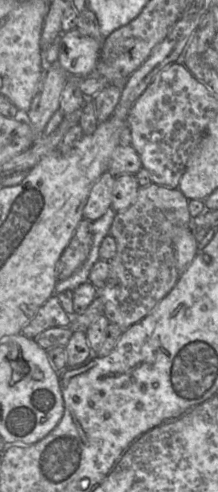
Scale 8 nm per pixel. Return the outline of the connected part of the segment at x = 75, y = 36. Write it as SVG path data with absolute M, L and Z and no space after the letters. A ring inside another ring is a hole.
M77 28L62 33L57 64L68 75L87 75L96 68L101 44Z

